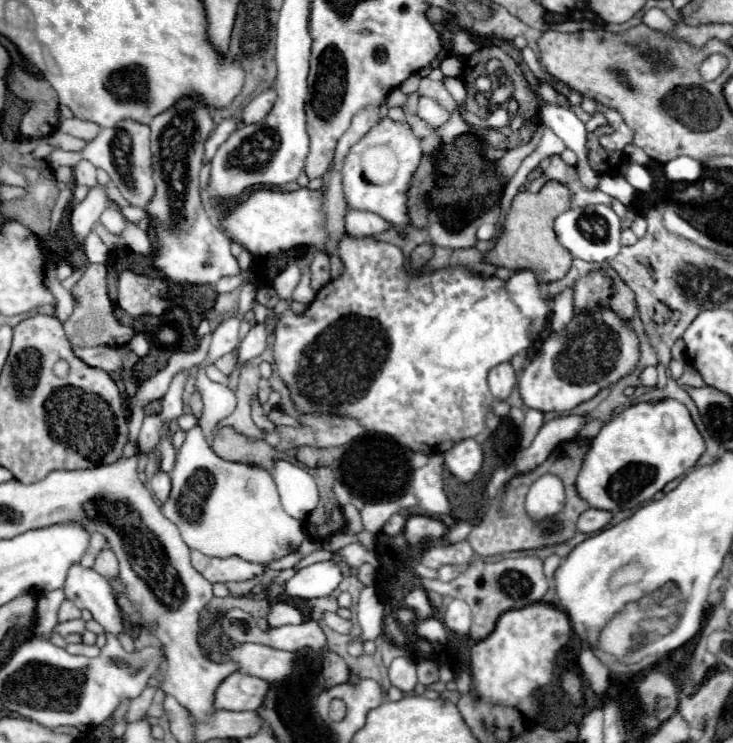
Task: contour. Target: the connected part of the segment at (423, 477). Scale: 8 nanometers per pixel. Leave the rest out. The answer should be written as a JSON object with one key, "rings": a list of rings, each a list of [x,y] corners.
{"rings":[[[433,454],[427,466],[413,472],[411,488],[415,498],[419,500],[419,506],[427,514],[441,516],[451,512],[449,500],[443,490],[443,456],[441,454]]]}

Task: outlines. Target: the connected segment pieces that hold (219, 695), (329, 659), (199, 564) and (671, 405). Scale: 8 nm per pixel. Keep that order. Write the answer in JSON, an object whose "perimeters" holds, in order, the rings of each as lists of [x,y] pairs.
{"perimeters":[[[[233,672],[215,690],[215,710],[257,710],[267,690],[265,680]]],[[[325,652],[323,676],[325,676],[327,688],[331,688],[331,686],[347,682],[351,678],[351,670],[349,670],[349,666],[345,664],[345,660],[341,656],[337,656],[333,652]]],[[[197,550],[191,552],[191,562],[197,572],[201,572],[209,582],[229,582],[229,580],[251,580],[265,574],[263,564],[251,564],[237,556],[231,558],[211,558]]],[[[659,400],[659,402],[639,402],[623,412],[615,414],[609,422],[605,422],[599,434],[591,440],[587,454],[583,458],[583,466],[579,470],[575,488],[577,494],[591,506],[599,510],[633,510],[641,502],[651,500],[659,490],[665,488],[667,482],[683,476],[705,452],[705,440],[695,428],[689,410],[677,400]]]]}

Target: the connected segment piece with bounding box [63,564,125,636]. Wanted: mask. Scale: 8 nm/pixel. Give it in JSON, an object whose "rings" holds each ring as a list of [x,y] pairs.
{"rings":[[[81,564],[71,566],[63,592],[79,610],[87,608],[107,632],[115,636],[125,632],[115,596],[111,594],[111,584],[93,568],[83,568]]]}

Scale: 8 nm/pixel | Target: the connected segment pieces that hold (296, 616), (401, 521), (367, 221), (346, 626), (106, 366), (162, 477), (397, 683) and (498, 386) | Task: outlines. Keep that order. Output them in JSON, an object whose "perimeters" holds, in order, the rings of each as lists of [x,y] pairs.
{"perimeters":[[[[275,602],[269,606],[269,614],[267,614],[267,622],[269,626],[285,626],[285,624],[301,624],[303,616],[301,612],[287,604],[287,602]]],[[[393,514],[387,524],[383,526],[383,532],[389,534],[389,536],[395,536],[395,534],[401,534],[403,532],[403,526],[405,526],[405,516],[401,514]]],[[[349,208],[347,218],[345,218],[345,228],[351,238],[365,238],[365,236],[383,234],[385,230],[391,228],[391,224],[385,218],[381,218],[379,214],[359,212],[359,210]]],[[[325,612],[323,614],[323,620],[329,628],[333,628],[335,632],[349,632],[351,630],[351,622],[349,620],[343,620],[341,616],[333,614],[333,612]]],[[[73,346],[73,350],[89,366],[101,368],[105,372],[123,372],[123,366],[119,362],[119,350],[113,346],[97,346],[97,348]]],[[[157,470],[157,472],[153,474],[149,486],[151,486],[151,492],[157,496],[157,500],[165,502],[165,500],[169,498],[169,492],[171,492],[171,478],[169,478],[167,472]]],[[[403,656],[403,658],[395,658],[389,666],[389,680],[395,688],[399,688],[401,692],[409,694],[413,692],[415,684],[417,684],[417,674],[415,674],[415,658],[411,656]]],[[[511,362],[499,364],[489,372],[489,388],[491,390],[513,390],[515,386],[515,370]]]]}

